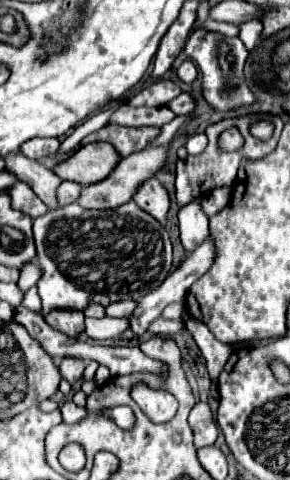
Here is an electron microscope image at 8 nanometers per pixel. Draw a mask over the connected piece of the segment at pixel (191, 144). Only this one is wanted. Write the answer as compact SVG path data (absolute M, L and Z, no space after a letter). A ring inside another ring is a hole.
M202 133L195 134L186 142L186 148L188 148L188 154L200 154L203 152L208 144L208 139L203 137ZM202 136L202 138L200 138Z

